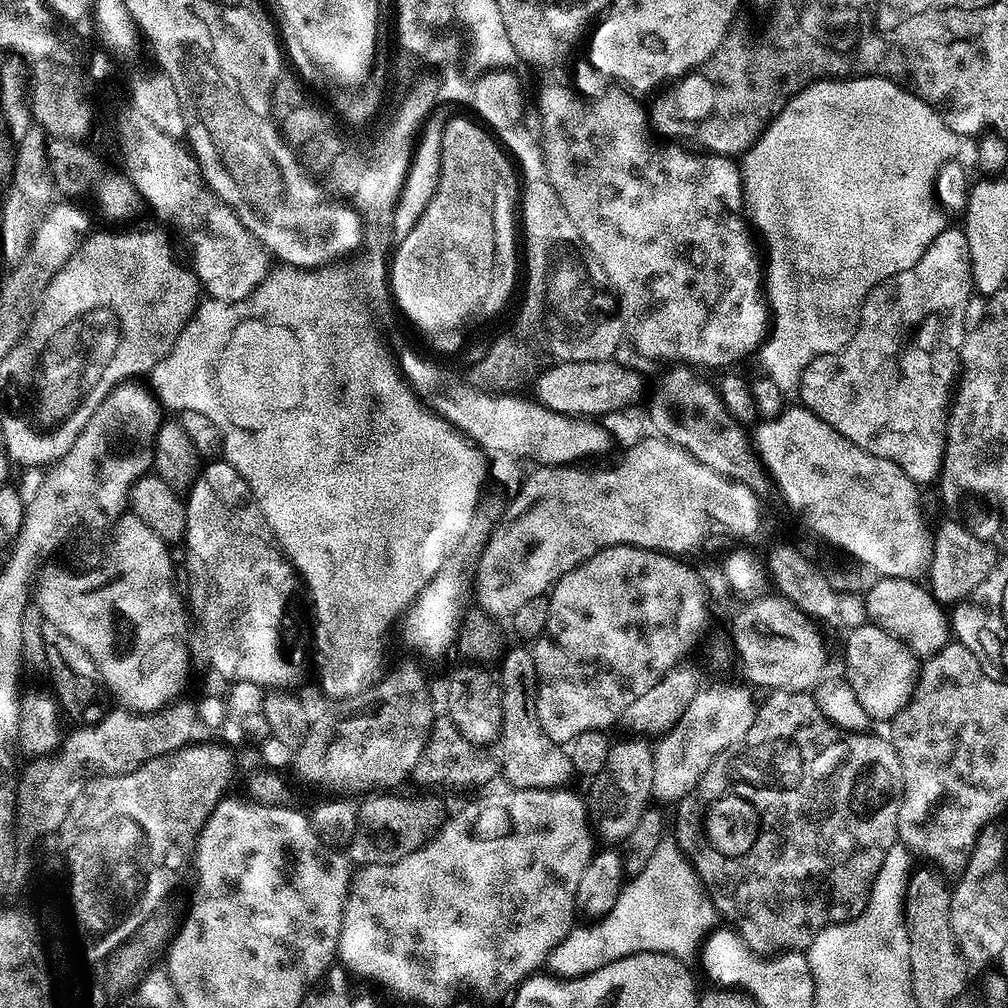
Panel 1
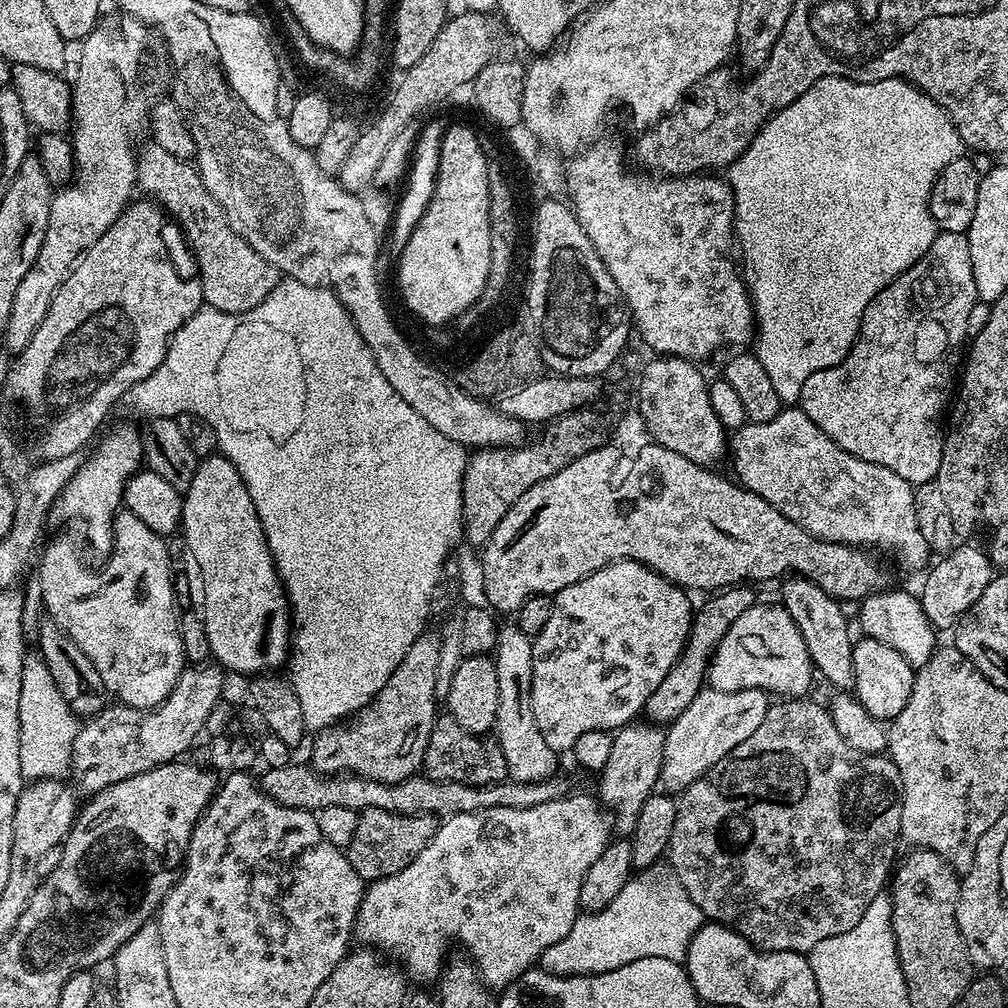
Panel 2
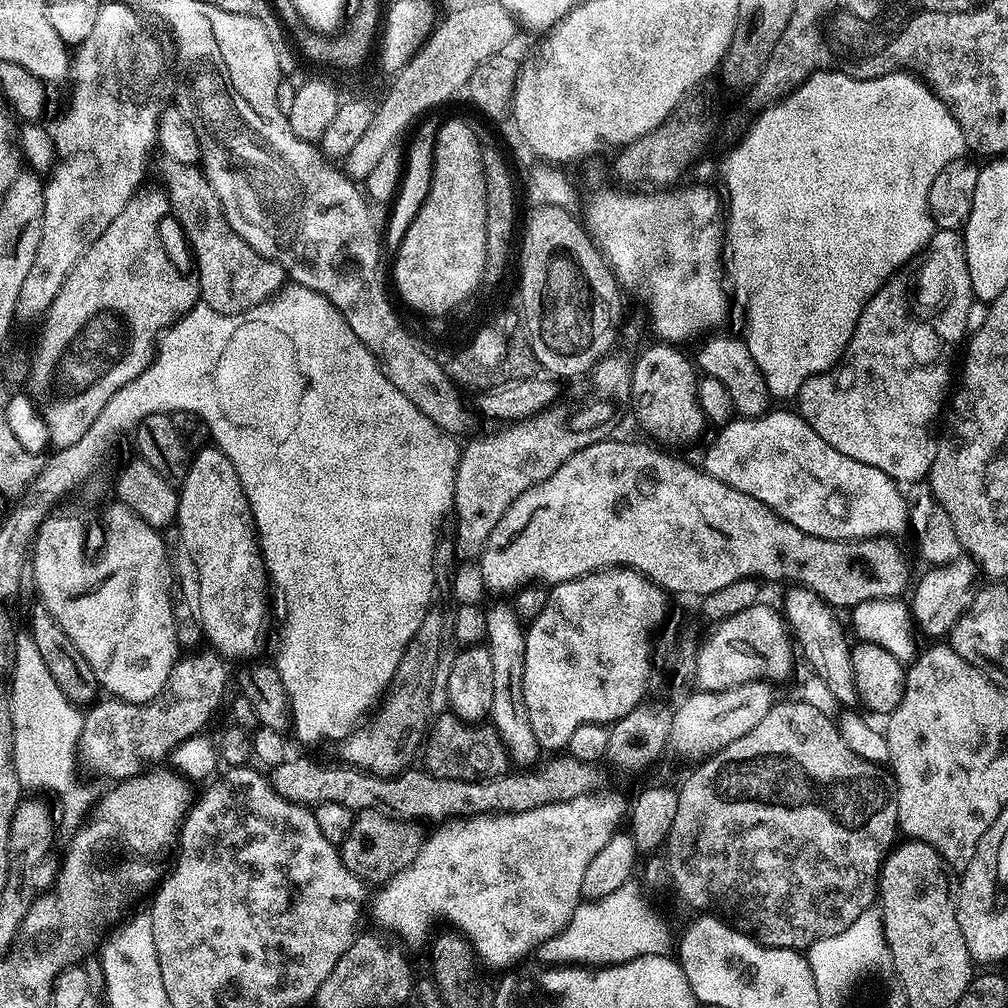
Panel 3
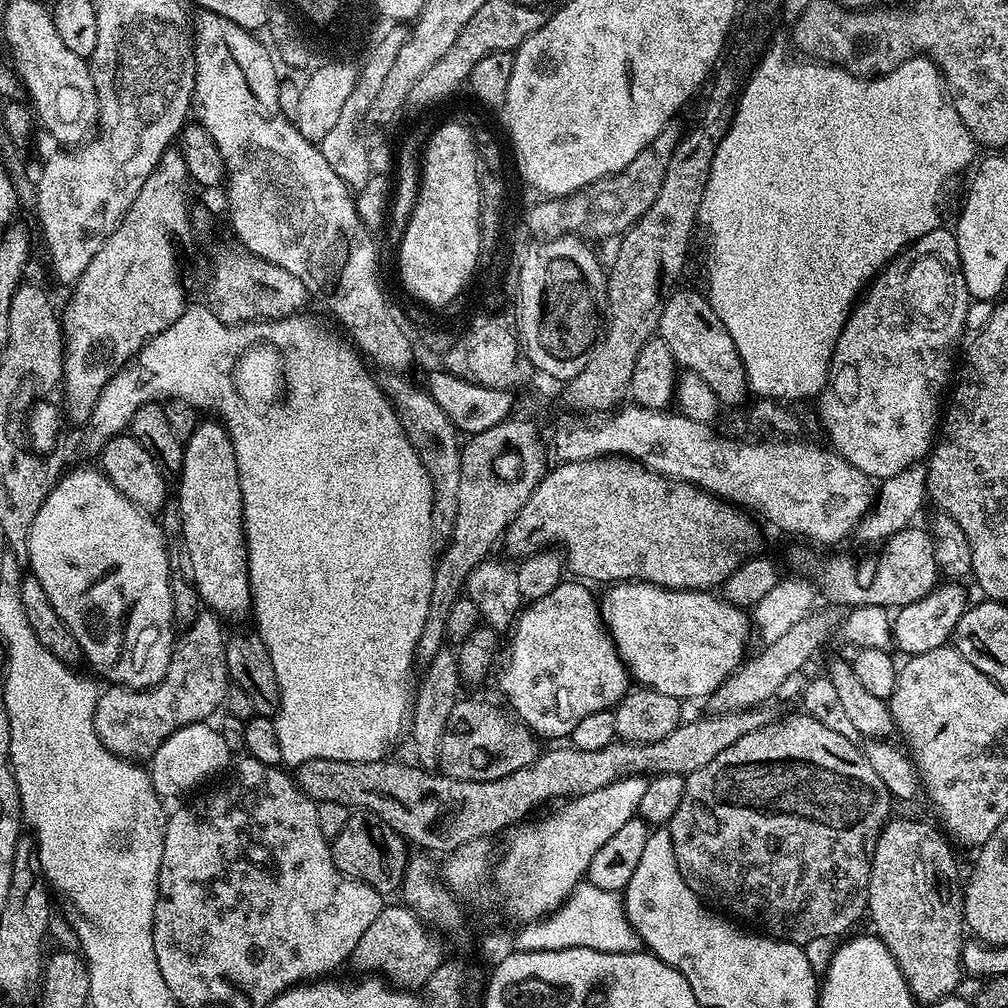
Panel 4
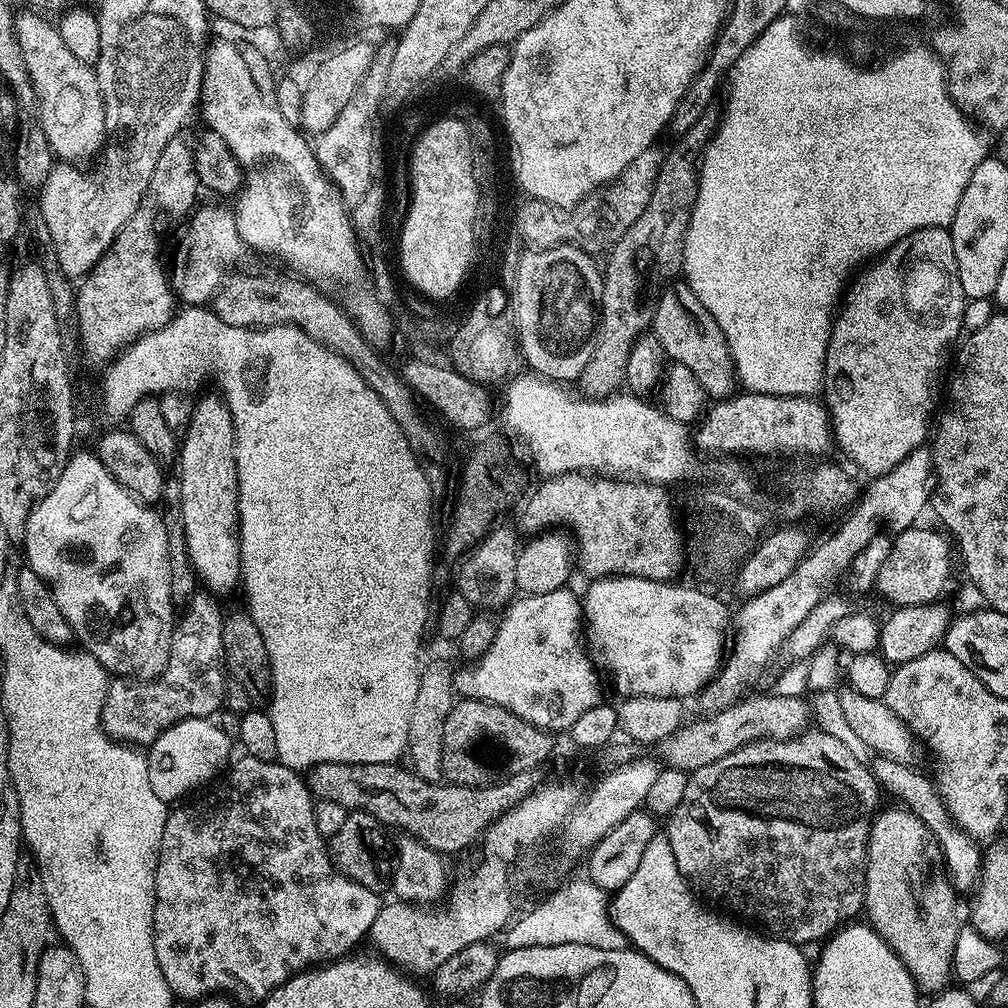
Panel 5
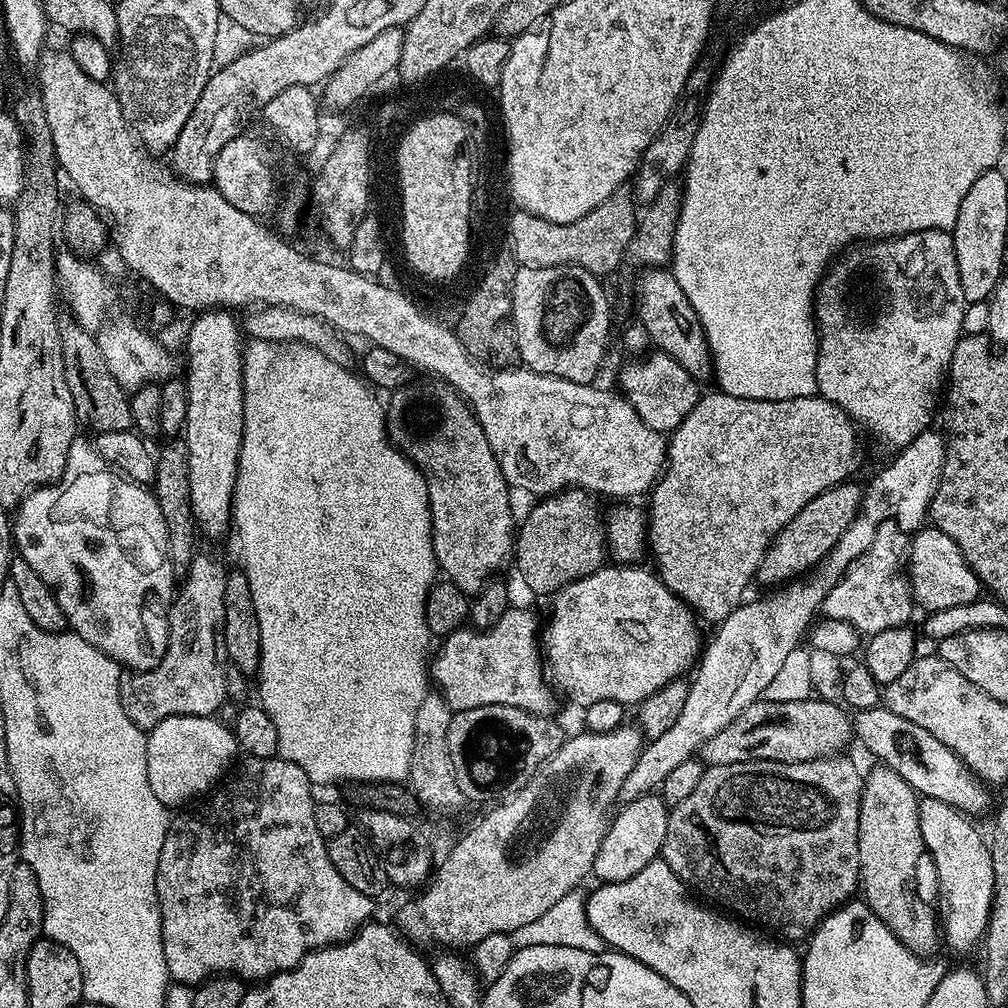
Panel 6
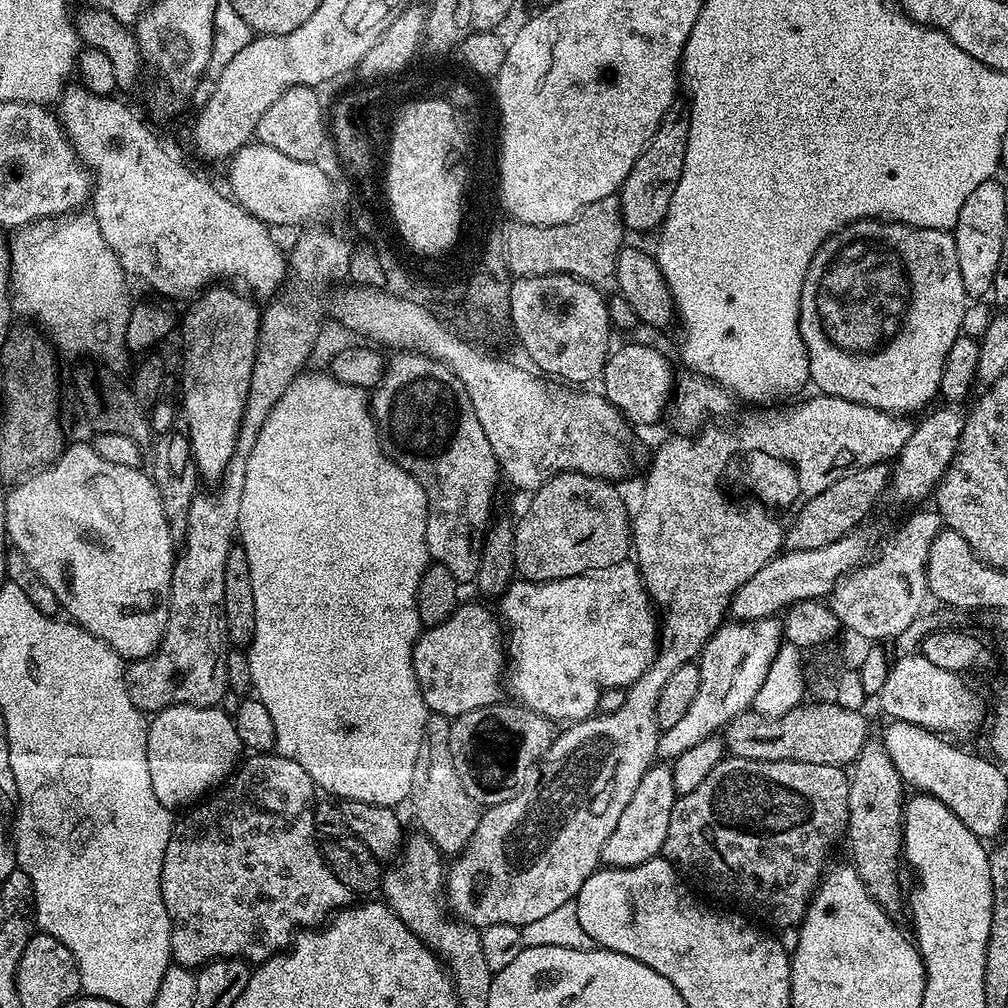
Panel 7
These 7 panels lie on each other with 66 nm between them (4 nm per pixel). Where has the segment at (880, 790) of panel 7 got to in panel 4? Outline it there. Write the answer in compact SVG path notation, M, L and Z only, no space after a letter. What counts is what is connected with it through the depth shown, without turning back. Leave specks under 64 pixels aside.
M889 819L884 825L872 848L866 916L869 921L872 919L871 931L886 946L886 950L890 950L894 962L898 962L898 970L902 970L906 978L913 1001L917 1005L934 1006L939 1000L946 1000L953 995L960 984L960 976L965 975L962 960L966 925L962 896L958 891L958 884L956 888L955 882L952 881L956 876L956 860L952 857L953 845L939 831L936 833L930 825L923 824L920 820L896 819Z

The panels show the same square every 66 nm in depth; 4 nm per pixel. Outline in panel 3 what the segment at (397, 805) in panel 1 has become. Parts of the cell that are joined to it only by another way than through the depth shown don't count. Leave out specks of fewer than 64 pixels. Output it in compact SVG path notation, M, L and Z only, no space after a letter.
M366 810L355 813L350 834L346 834L344 843L339 845L340 857L344 859L346 870L354 874L365 885L383 886L395 879L400 872L406 871L418 858L422 835L413 823L395 820L381 812Z

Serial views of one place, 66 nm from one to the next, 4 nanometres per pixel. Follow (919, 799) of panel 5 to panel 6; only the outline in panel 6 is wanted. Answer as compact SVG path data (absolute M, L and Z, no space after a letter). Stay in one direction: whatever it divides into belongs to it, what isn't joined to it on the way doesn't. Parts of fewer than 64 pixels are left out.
M936 799L920 800L920 829L924 844L932 856L938 874L938 912L942 917L945 945L964 952L981 943L988 916L992 913L994 866L992 849L963 812Z

